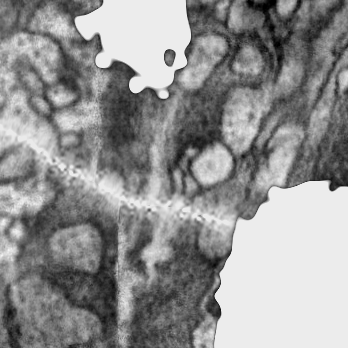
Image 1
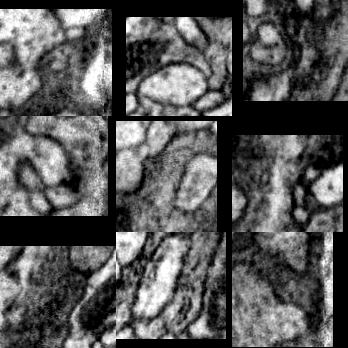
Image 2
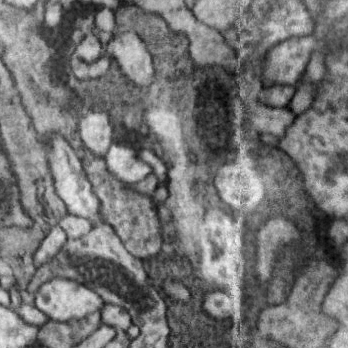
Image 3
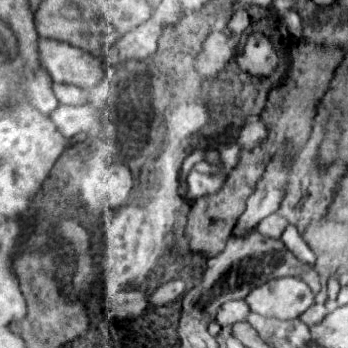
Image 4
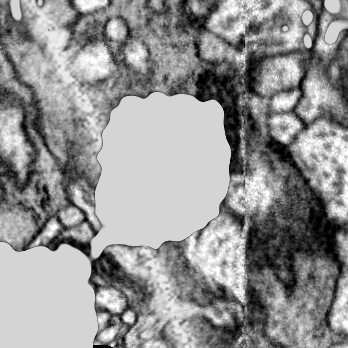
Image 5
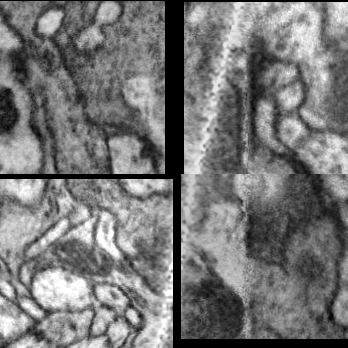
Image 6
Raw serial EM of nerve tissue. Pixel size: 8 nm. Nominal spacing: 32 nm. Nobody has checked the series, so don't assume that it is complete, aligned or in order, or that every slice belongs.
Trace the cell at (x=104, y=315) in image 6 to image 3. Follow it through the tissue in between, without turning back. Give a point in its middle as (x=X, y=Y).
(x=102, y=335)

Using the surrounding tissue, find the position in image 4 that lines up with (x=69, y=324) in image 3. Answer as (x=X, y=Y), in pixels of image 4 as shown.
(x=278, y=324)

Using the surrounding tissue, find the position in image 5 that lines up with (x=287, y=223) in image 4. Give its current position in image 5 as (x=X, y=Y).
(x=55, y=214)

